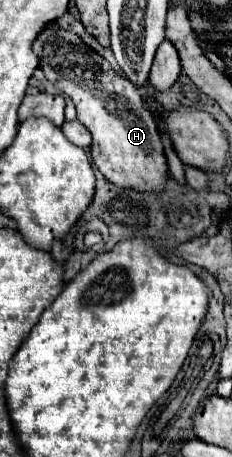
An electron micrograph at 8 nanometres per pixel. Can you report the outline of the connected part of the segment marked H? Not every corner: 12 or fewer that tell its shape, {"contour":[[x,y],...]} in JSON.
{"contour":[[77,33],[33,53],[73,99],[117,187],[161,191],[167,161],[139,87]]}

